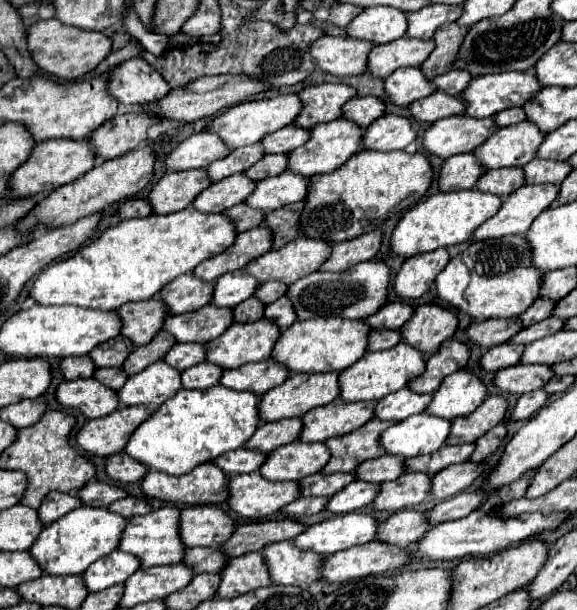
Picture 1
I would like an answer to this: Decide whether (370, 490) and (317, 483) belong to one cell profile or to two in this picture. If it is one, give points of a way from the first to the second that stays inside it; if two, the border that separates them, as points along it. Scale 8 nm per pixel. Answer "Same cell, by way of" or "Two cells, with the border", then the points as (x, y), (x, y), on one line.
Two cells, with the border (327, 499), (330, 496), (332, 496), (332, 494), (338, 492), (338, 490), (345, 488), (346, 484), (350, 484), (350, 482), (353, 482), (356, 479)

